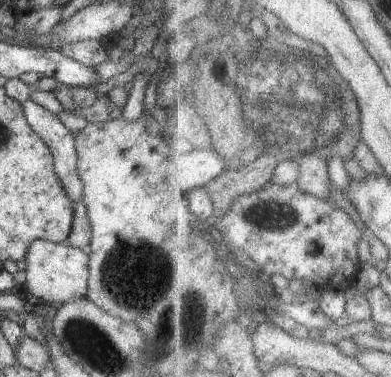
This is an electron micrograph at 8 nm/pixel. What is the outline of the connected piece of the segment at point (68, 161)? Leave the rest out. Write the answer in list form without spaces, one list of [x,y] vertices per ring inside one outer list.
[[[30,98],[21,103],[23,115],[30,127],[42,138],[50,148],[54,159],[54,173],[58,175],[72,207],[82,200],[84,185],[78,177],[76,165],[78,155],[74,145],[74,133],[70,131],[57,115],[46,111]]]

